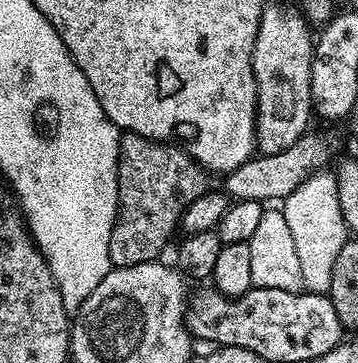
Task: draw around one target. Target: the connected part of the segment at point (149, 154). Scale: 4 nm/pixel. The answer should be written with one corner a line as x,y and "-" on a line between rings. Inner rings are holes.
122,132
118,138
118,217
108,242
110,264
127,268
155,263
179,229
184,210
207,192
206,179
206,169
181,146

